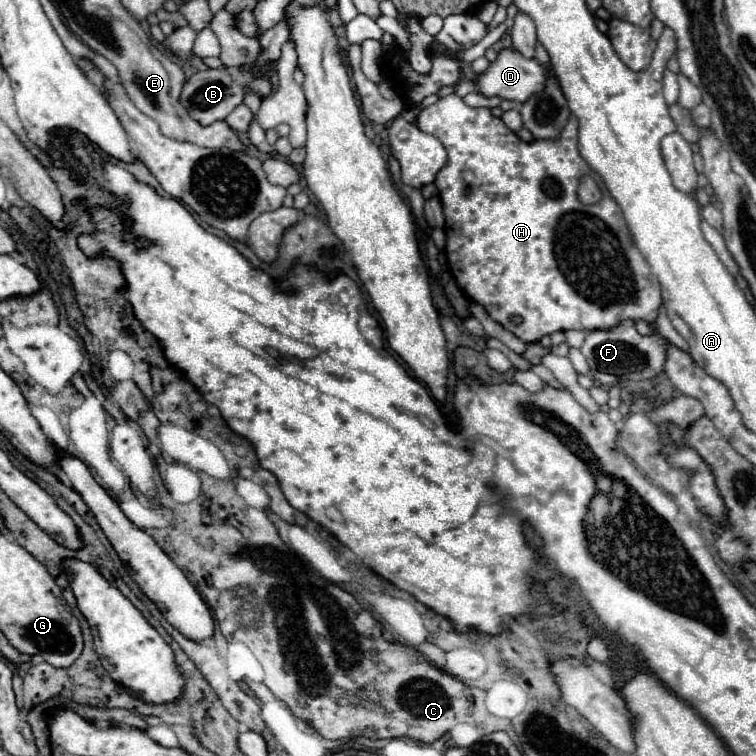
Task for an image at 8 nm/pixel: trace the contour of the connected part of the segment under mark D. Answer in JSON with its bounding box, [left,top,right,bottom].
[474,49,546,101]

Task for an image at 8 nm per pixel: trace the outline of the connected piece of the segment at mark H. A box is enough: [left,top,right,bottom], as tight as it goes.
[416,95,662,343]

